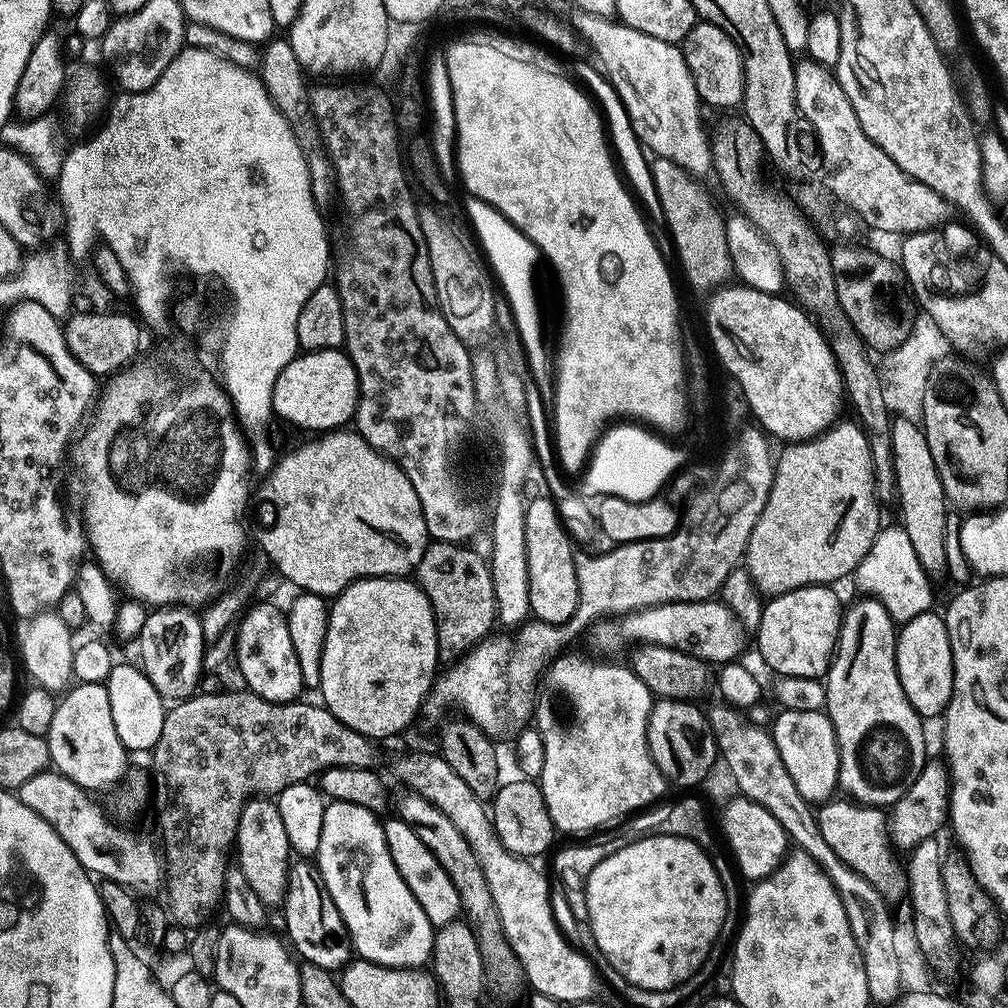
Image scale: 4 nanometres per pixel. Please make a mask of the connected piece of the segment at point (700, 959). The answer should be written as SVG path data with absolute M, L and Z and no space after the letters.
M643 836L638 842L630 842L626 846L622 846L622 850L610 854L610 858L602 858L602 862L598 862L598 866L594 866L594 870L590 870L590 878L586 882L584 893L586 902L583 911L586 913L586 919L594 934L594 942L598 946L598 950L604 955L605 960L610 962L610 966L618 968L622 975L628 977L630 983L634 986L642 986L642 990L651 992L666 990L668 987L679 988L704 965L706 958L713 955L714 948L711 944L719 938L720 931L724 928L724 919L728 916L728 907L730 907L728 893L725 892L716 873L715 859L702 846L698 846L692 840L677 836Z

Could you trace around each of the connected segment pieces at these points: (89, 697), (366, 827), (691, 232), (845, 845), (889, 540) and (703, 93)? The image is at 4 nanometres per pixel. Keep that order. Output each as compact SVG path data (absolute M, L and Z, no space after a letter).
M77 683L69 687L59 697L46 739L51 767L82 789L114 786L125 777L130 756L114 730L110 694L103 683Z
M334 800L325 803L322 834L314 863L320 873L321 884L330 894L334 906L338 906L338 914L342 914L342 922L350 934L352 947L359 959L387 968L419 968L429 963L434 935L432 923L430 918L426 918L422 906L418 906L418 898L410 894L410 886L402 882L402 874L398 874L394 858L390 858L384 826L377 813L354 802Z
M659 158L651 161L654 186L658 190L658 202L662 202L663 223L668 224L672 231L672 244L676 247L676 256L684 267L684 276L696 288L715 290L729 283L728 276L733 275L730 250L726 246L726 230L724 229L725 217L720 216L714 201L708 197L708 192L703 188L701 181L691 172L670 160Z
M833 798L818 808L816 821L822 830L822 838L826 838L826 846L838 854L852 872L858 873L866 882L870 882L880 891L888 902L894 902L906 892L906 872L896 861L894 844L890 839L890 828L879 807L861 806L851 799Z
M902 526L895 527L881 527L880 533L874 538L874 546L870 546L866 558L862 558L856 568L854 581L860 594L877 600L890 614L893 622L903 622L933 607L932 590L930 578L922 570L906 530Z
M698 22L686 34L682 41L682 51L686 60L686 66L690 72L690 78L694 80L694 86L698 90L701 101L712 108L732 108L741 103L744 98L744 60L740 56L740 47L732 41L730 34L718 26L707 22Z

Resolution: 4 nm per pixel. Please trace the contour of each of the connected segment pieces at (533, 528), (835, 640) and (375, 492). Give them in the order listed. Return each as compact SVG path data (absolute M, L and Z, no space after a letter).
M547 495L536 496L525 503L525 515L527 517L528 533L528 558L526 570L529 578L529 610L535 619L552 624L566 623L574 614L578 606L578 574L576 573L577 553L572 552L574 541L564 528L564 521L561 520L557 510L556 501Z
M815 584L771 597L764 604L754 636L765 666L773 668L776 676L815 680L827 677L828 667L832 665L832 658L836 654L836 645L840 643L842 607L836 590L832 586Z
M333 430L323 434L313 435L312 440L297 446L293 452L288 452L281 458L280 464L272 468L268 476L268 492L272 495L272 504L276 507L276 521L260 536L259 551L268 556L271 567L280 571L290 583L300 592L313 592L316 596L335 598L344 592L356 580L365 580L371 576L398 576L407 577L416 569L422 560L422 554L427 550L430 537L423 521L422 502L418 502L418 494L414 494L414 486L410 486L410 478L402 471L393 460L388 459L378 450L374 450L355 430Z

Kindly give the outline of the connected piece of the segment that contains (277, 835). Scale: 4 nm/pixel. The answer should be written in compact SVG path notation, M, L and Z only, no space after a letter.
M257 798L249 800L248 805L242 810L238 818L238 830L236 831L236 842L234 845L234 860L242 874L246 876L250 889L258 894L264 905L283 905L284 895L288 889L288 870L290 867L290 849L286 830L282 827L282 814L278 814L278 806L268 798Z

